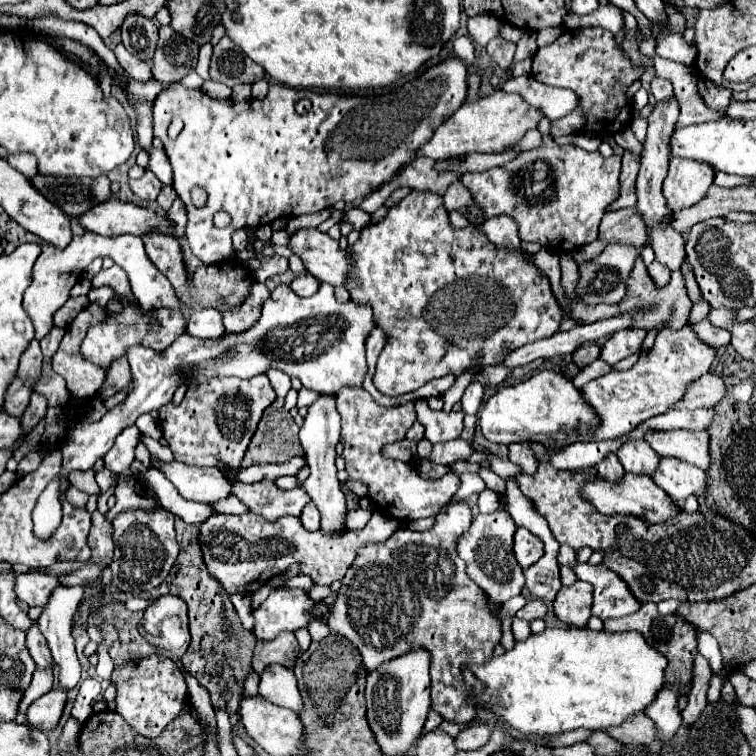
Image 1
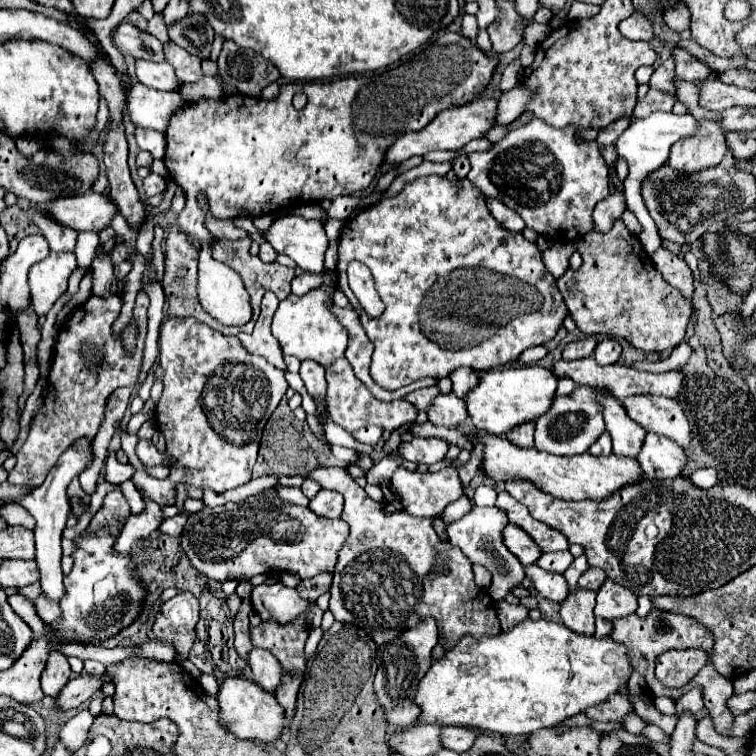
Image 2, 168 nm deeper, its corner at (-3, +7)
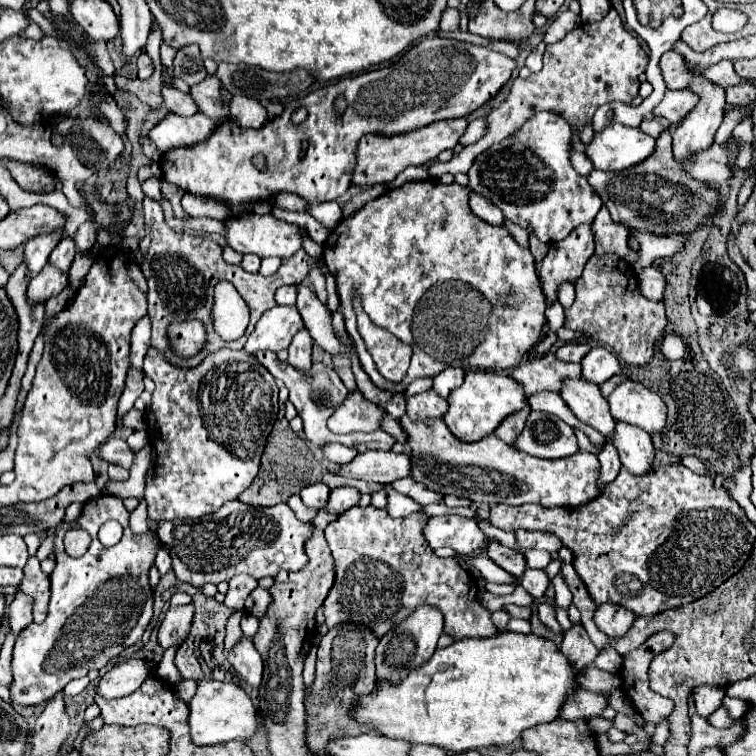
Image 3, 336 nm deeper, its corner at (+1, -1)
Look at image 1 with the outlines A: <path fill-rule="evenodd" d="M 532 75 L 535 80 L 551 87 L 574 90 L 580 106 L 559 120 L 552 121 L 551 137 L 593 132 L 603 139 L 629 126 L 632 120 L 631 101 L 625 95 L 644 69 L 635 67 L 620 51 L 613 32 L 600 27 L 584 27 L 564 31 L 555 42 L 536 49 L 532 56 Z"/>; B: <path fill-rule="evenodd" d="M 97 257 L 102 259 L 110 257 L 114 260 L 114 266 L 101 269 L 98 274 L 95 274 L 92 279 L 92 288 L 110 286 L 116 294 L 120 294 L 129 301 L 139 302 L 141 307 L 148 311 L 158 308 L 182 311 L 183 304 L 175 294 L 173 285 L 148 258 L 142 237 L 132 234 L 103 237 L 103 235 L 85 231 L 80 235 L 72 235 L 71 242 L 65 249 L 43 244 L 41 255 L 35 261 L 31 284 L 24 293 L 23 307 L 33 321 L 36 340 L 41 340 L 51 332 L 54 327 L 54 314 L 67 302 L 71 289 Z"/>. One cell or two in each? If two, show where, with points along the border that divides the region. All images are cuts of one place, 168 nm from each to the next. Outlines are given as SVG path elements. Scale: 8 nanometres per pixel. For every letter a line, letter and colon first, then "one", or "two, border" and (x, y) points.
A: one
B: two, border (114, 265), (117, 264), (126, 274), (132, 296), (136, 300)

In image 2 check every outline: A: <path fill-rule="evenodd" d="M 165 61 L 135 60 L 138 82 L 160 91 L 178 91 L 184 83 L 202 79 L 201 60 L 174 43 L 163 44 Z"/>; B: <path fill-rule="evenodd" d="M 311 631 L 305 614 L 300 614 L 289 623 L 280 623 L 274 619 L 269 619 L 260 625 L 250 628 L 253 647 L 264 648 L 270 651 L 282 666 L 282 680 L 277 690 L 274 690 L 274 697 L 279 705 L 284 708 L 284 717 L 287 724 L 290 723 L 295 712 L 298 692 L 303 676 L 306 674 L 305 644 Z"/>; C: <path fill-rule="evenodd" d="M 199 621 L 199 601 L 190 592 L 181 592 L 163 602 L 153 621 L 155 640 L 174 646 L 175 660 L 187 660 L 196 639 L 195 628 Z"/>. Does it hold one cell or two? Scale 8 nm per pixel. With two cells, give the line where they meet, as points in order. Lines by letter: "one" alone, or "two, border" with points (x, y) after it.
A: two, border (165, 61), (173, 68), (174, 73), (182, 84)
B: one
C: one

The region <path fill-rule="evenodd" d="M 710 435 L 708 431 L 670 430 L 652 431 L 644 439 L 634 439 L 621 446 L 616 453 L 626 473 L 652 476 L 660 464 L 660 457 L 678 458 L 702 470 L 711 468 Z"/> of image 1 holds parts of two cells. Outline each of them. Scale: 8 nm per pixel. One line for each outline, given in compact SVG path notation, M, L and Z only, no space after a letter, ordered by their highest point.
M652 431L644 440L660 457L678 458L705 471L711 468L711 441L708 431Z
M634 439L616 453L626 473L652 476L660 464L660 456L644 439Z

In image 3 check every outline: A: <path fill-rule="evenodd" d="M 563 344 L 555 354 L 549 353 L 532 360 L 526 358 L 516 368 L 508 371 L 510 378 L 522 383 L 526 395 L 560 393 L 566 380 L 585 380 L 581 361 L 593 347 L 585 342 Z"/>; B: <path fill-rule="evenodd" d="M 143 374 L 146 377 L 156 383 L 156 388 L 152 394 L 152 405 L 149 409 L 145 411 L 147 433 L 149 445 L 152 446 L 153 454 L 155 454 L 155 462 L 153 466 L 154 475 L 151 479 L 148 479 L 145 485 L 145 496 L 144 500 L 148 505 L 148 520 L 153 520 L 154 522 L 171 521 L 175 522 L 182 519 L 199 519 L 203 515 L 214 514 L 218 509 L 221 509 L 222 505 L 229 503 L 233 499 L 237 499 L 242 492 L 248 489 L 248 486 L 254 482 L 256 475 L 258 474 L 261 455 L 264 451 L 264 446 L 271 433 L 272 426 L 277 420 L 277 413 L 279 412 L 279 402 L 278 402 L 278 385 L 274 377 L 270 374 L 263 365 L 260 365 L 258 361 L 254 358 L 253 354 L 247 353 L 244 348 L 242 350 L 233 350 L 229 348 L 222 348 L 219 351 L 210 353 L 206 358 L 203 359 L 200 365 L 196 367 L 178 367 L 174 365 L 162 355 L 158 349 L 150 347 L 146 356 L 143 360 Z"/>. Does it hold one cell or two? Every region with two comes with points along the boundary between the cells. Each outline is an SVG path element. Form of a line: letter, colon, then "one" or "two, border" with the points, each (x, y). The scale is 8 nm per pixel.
A: two, border (554, 355), (562, 361), (580, 362)
B: one

